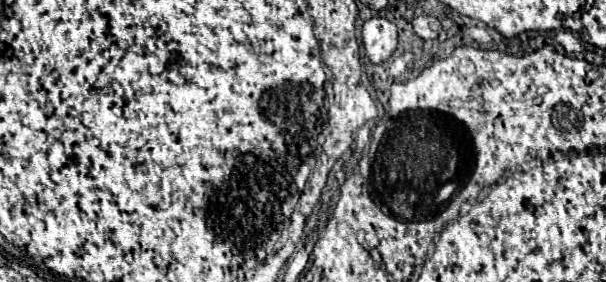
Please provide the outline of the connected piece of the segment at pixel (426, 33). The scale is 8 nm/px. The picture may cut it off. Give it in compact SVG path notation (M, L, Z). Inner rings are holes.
M418 16L412 20L414 24L414 32L422 38L422 40L434 40L438 38L438 32L440 32L440 20L434 18L434 16Z

